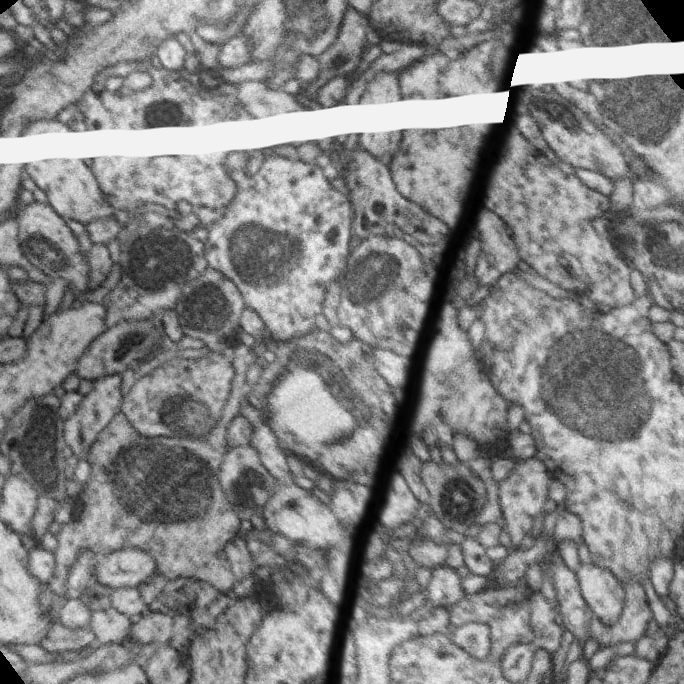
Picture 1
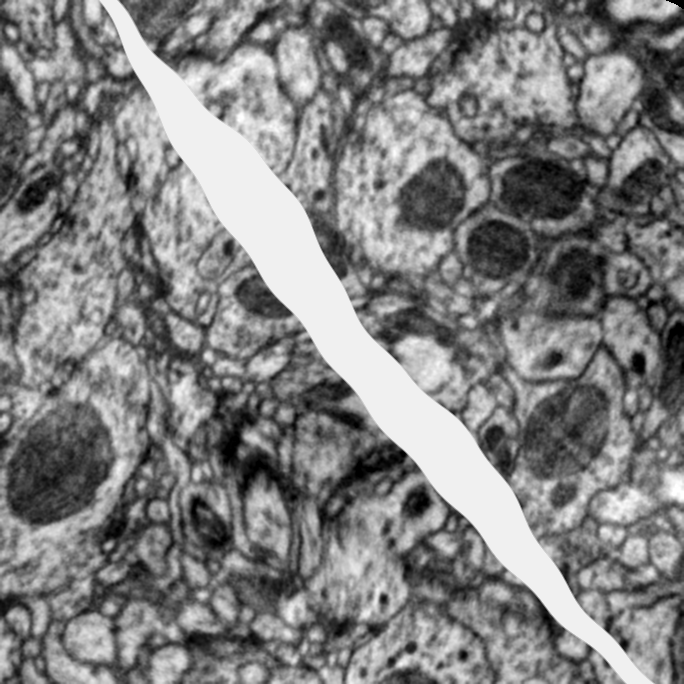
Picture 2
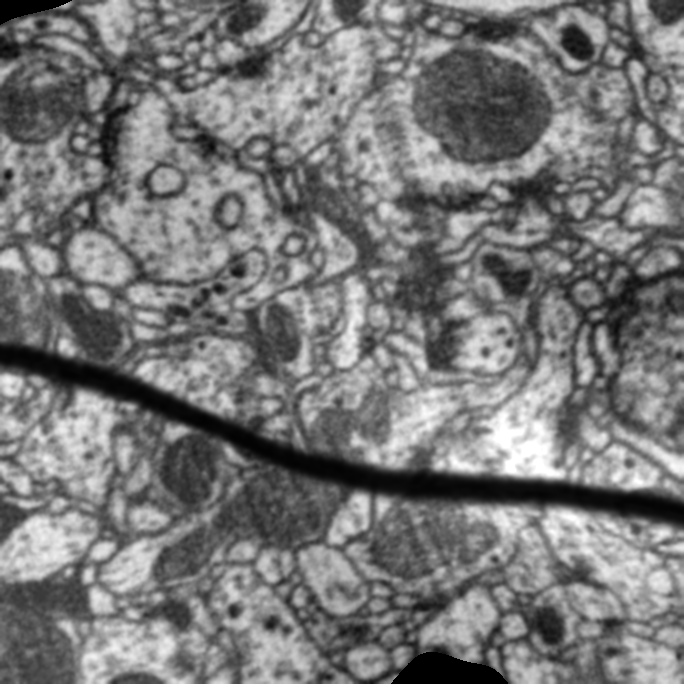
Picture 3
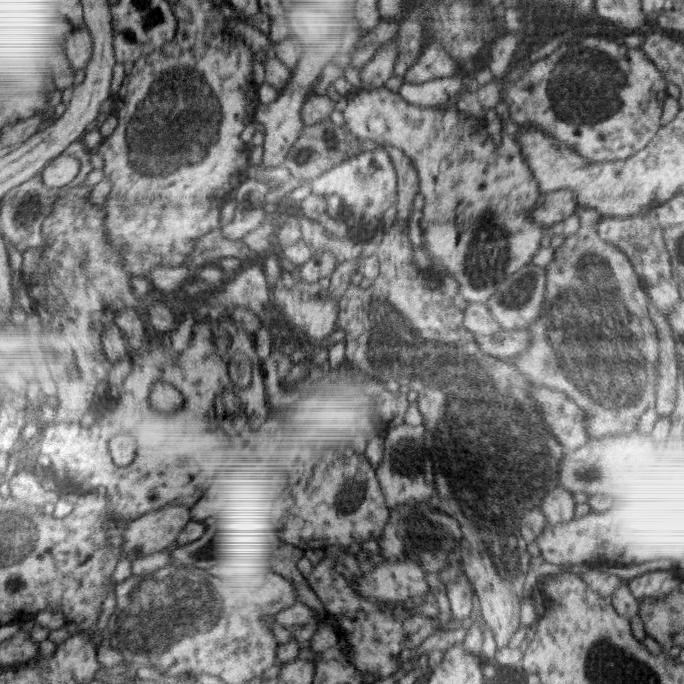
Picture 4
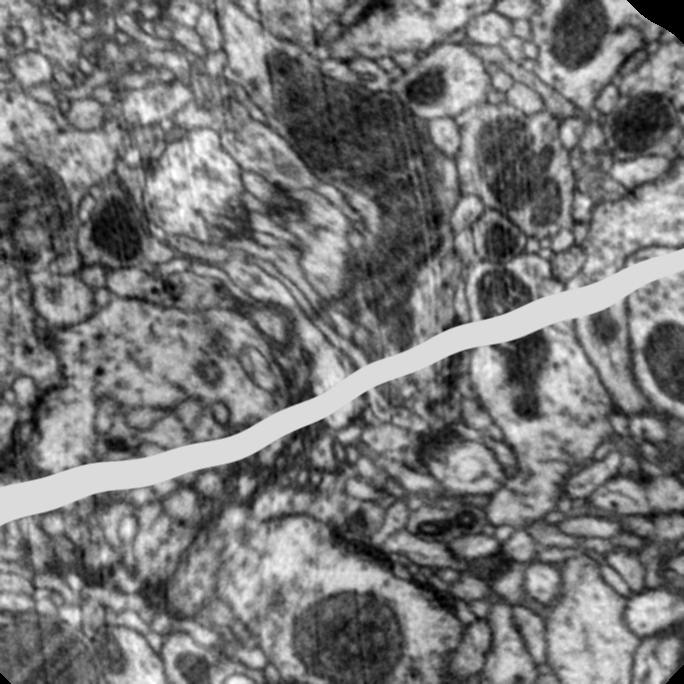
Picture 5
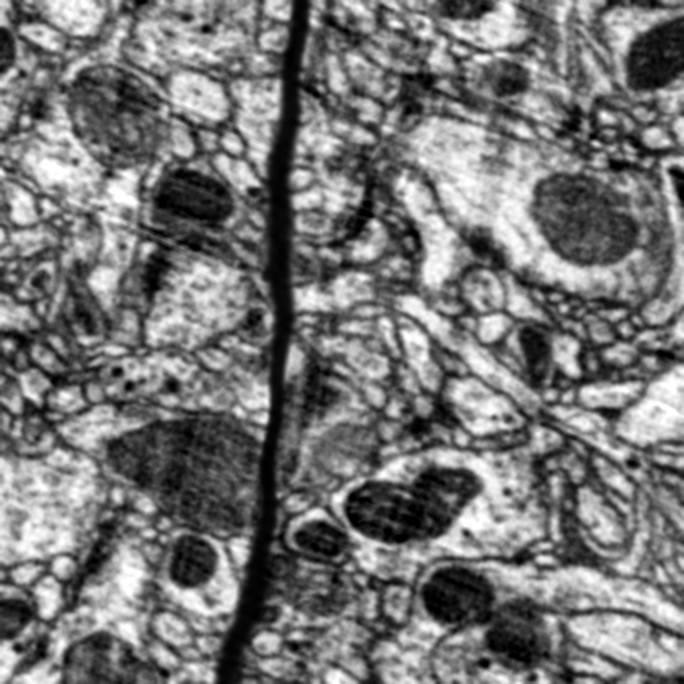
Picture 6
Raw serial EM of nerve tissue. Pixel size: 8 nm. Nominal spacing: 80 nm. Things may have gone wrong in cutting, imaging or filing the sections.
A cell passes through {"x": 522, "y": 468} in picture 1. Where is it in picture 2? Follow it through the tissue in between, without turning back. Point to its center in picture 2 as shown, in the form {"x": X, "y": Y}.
{"x": 153, "y": 539}

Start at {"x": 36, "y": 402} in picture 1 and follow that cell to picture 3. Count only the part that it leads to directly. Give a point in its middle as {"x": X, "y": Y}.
{"x": 331, "y": 634}

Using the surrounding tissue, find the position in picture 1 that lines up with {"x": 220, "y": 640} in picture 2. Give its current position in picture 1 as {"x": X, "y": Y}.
{"x": 496, "y": 600}

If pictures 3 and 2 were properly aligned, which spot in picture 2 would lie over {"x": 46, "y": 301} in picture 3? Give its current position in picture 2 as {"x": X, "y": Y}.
{"x": 342, "y": 6}

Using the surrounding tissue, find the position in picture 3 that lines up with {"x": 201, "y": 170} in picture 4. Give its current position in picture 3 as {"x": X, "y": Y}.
{"x": 439, "y": 156}

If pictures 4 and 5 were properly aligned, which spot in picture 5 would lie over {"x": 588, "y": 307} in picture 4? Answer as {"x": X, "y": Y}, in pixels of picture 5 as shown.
{"x": 523, "y": 183}

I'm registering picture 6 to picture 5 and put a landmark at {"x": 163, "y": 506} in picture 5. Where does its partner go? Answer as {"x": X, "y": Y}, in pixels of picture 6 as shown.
{"x": 358, "y": 98}

